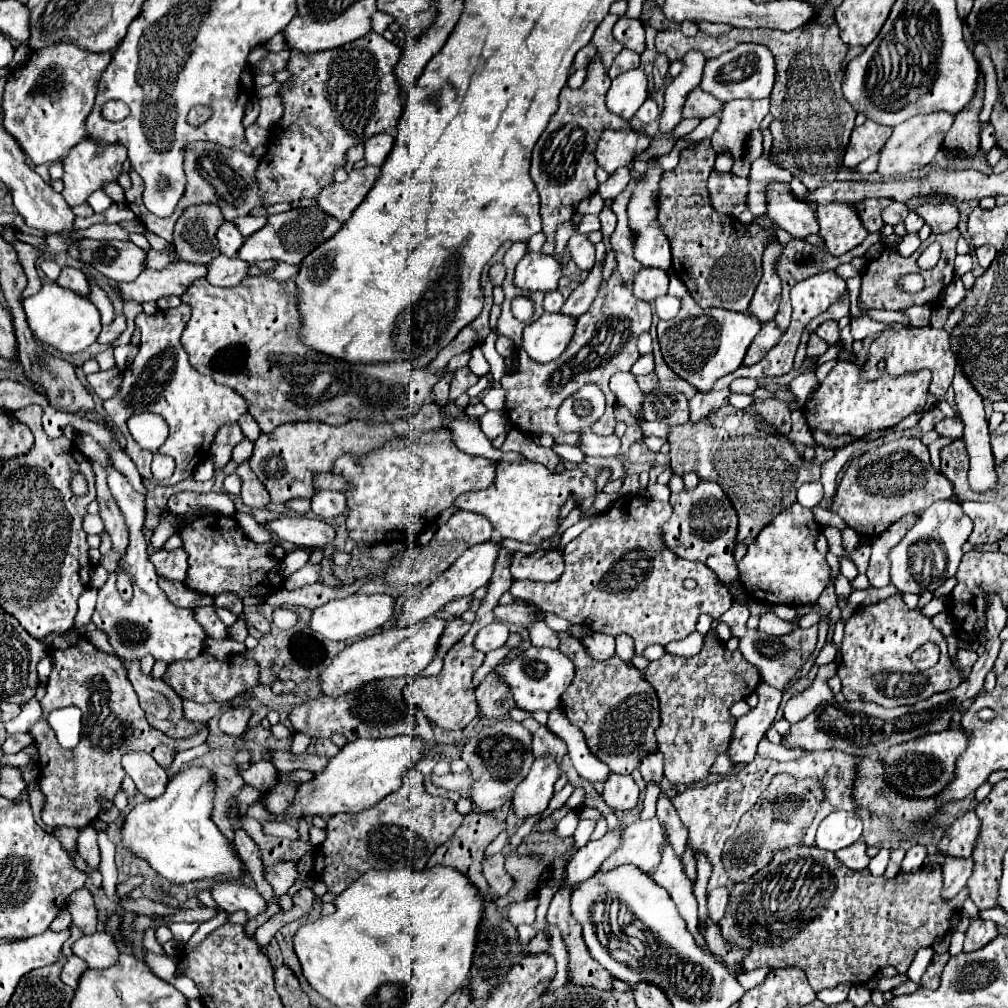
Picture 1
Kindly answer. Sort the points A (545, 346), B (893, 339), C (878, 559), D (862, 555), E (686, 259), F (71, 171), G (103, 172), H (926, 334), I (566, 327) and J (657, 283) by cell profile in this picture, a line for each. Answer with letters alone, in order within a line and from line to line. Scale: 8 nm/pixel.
A I
B H
C
D
E
F G
J

